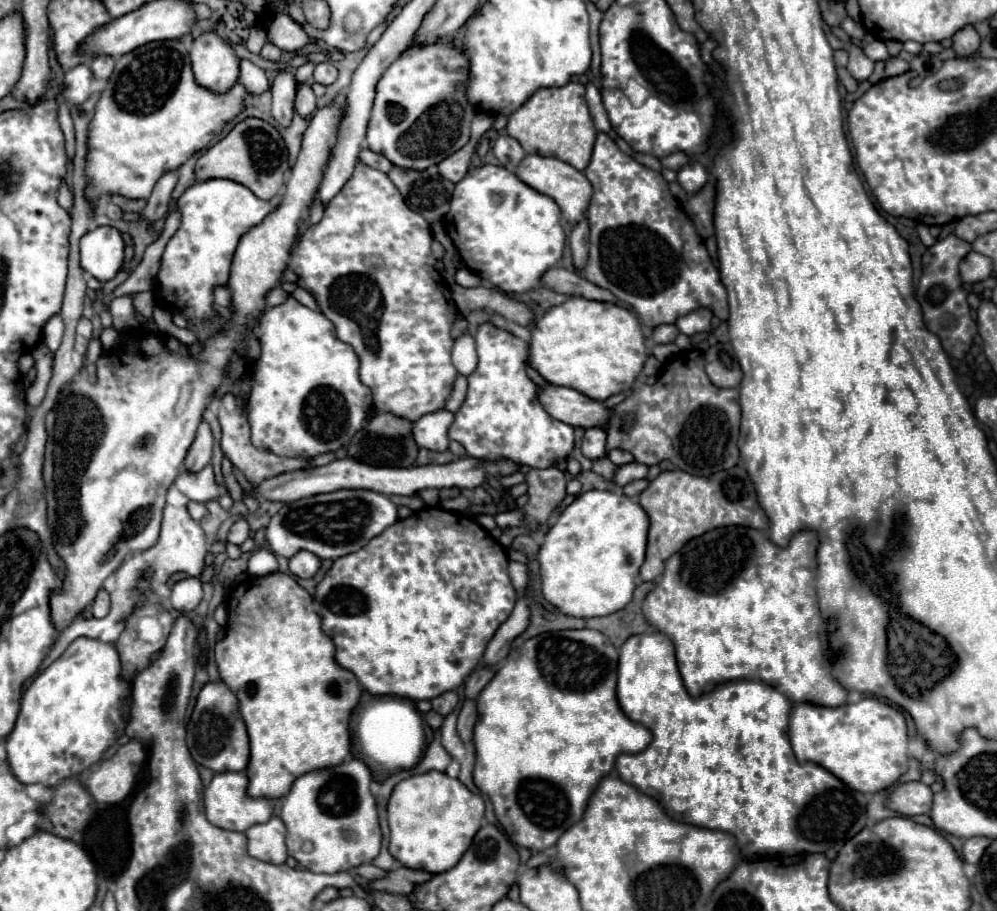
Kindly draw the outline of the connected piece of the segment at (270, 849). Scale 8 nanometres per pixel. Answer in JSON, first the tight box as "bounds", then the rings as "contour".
{"bounds":[247,817,287,863],"contour":[[[271,817],[267,823],[249,827],[247,835],[247,851],[251,857],[267,863],[285,863],[287,845],[285,845],[285,823],[279,817]]]}

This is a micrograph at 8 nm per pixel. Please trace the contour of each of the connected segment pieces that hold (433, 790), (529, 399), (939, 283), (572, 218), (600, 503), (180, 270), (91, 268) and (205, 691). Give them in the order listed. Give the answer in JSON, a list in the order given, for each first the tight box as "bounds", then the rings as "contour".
[{"bounds":[387,771,485,873],"contour":[[[429,771],[423,775],[403,779],[399,785],[395,785],[387,811],[391,829],[389,853],[405,867],[423,869],[429,873],[443,873],[455,867],[467,851],[467,847],[471,845],[485,815],[485,801],[481,799],[481,795],[471,793],[459,779],[451,779],[447,773],[441,771]]]},{"bounds":[449,323,573,469],"contour":[[[491,323],[479,325],[475,333],[475,343],[477,343],[477,353],[479,353],[479,365],[467,377],[469,381],[467,397],[463,405],[459,407],[459,411],[455,413],[453,425],[449,427],[449,439],[459,441],[465,447],[469,457],[485,459],[485,461],[509,459],[519,465],[547,469],[555,465],[559,459],[567,459],[569,453],[573,451],[573,427],[557,419],[551,419],[551,415],[547,415],[547,411],[539,403],[537,399],[539,387],[525,373],[529,365],[529,343]]]},{"bounds":[915,235,977,359],"contour":[[[947,235],[945,239],[937,241],[933,247],[929,247],[923,255],[923,275],[919,279],[919,287],[915,291],[917,301],[923,309],[923,321],[931,333],[935,333],[947,355],[961,359],[977,333],[975,321],[969,315],[969,303],[967,303],[967,291],[963,289],[963,281],[959,275],[959,263],[969,253],[971,245],[955,235]]]},{"bounds":[515,155,591,223],"contour":[[[525,155],[523,161],[515,167],[515,175],[525,183],[529,185],[531,189],[551,197],[559,209],[561,209],[561,215],[565,221],[569,223],[579,223],[579,219],[583,219],[585,215],[585,209],[589,205],[589,199],[591,199],[591,183],[587,181],[587,177],[575,169],[573,165],[557,159],[557,157],[543,157],[543,155]]]},{"bounds":[539,491,649,617],"contour":[[[587,491],[575,497],[575,501],[559,515],[555,525],[545,535],[539,549],[541,563],[541,587],[549,603],[571,617],[603,617],[623,609],[635,589],[635,579],[643,565],[647,549],[649,519],[637,501],[615,491]]]},{"bounds":[155,179,273,323],"contour":[[[207,179],[191,185],[177,201],[177,207],[183,219],[165,247],[155,297],[159,307],[181,311],[189,323],[195,323],[213,315],[213,287],[227,285],[231,259],[241,235],[261,223],[273,207],[231,179]]]},{"bounds":[81,227,123,281],"contour":[[[97,227],[81,239],[81,267],[99,281],[109,281],[123,265],[123,239],[115,227]]]},{"bounds":[187,681,249,773],"contour":[[[209,681],[199,691],[191,719],[187,723],[187,747],[197,765],[203,765],[215,773],[247,769],[249,733],[239,711],[239,701],[223,681]]]}]

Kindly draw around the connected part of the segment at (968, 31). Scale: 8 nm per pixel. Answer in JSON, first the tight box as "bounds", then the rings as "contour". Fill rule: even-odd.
{"bounds":[953,25,981,57],"contour":[[[967,25],[953,35],[953,49],[959,57],[971,57],[977,51],[979,43],[981,43],[981,37],[973,29],[973,25]]]}

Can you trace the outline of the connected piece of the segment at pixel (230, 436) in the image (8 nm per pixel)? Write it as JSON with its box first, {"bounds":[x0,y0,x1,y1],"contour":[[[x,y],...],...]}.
{"bounds":[219,393,311,487],"contour":[[[227,393],[219,403],[219,425],[221,425],[221,441],[219,441],[219,445],[221,445],[223,455],[245,475],[245,479],[253,487],[257,487],[265,479],[277,477],[281,473],[289,473],[289,471],[297,471],[297,469],[307,469],[309,467],[309,461],[311,461],[309,457],[281,457],[281,455],[271,453],[271,451],[257,449],[251,443],[251,427],[249,427],[249,421],[247,421],[247,407],[243,407],[233,393]]]}

